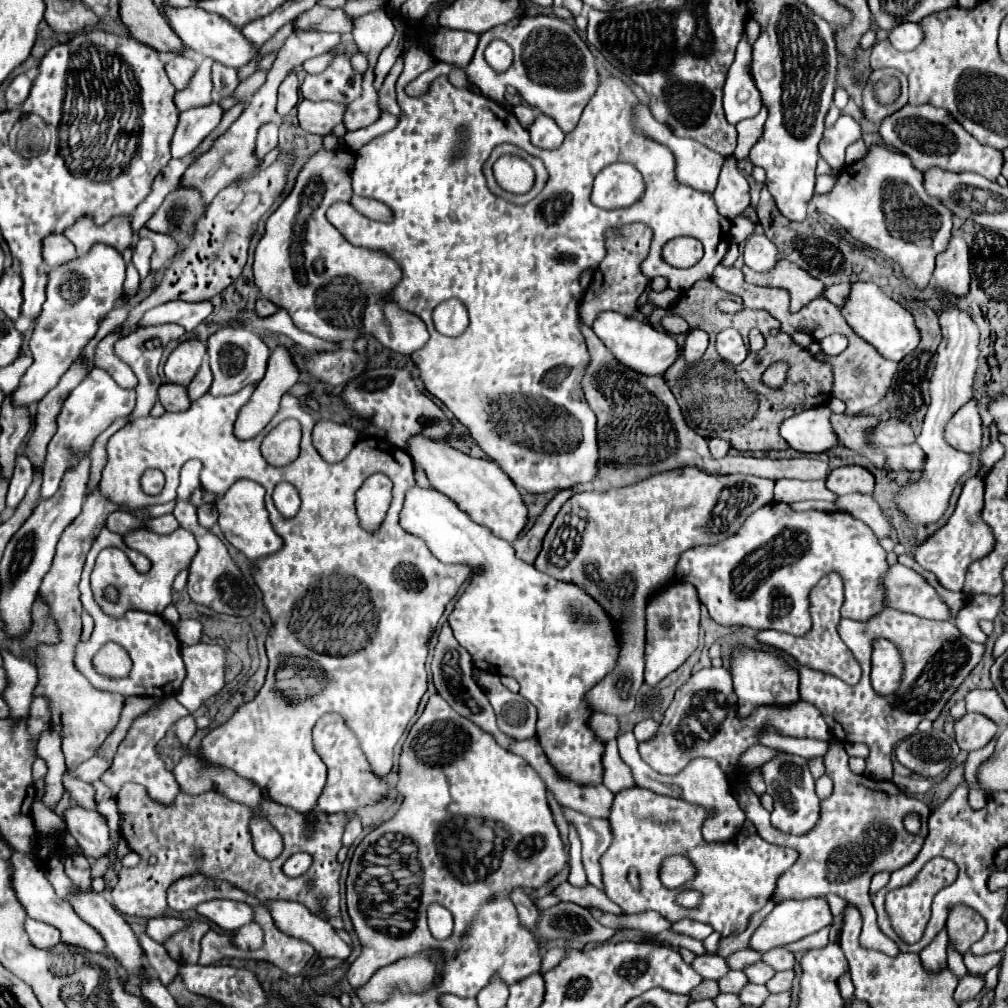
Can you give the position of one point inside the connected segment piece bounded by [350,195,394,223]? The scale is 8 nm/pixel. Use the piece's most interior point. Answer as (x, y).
(372, 209)

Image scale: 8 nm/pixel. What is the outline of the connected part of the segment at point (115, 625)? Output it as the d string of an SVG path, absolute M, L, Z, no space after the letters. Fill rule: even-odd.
M104 531L100 533L100 537L96 539L96 543L92 545L84 571L82 571L82 581L80 581L80 601L84 605L84 609L92 615L94 619L94 633L90 637L88 643L78 643L76 649L76 667L90 679L90 683L94 687L100 687L102 691L112 691L112 693L120 693L124 697L130 695L138 695L138 697L170 697L174 695L182 681L184 681L184 661L180 655L180 645L176 641L174 629L160 617L160 615L152 615L152 613L144 613L144 611L128 611L122 619L112 619L106 613L102 613L102 609L96 605L96 601L92 599L92 591L90 591L90 571L94 567L94 561L98 557L98 553L106 547L120 547L132 561L132 565L136 567L136 571L146 573L150 569L150 559L134 549L128 549L124 543L122 535L112 533L112 531ZM108 641L116 641L120 647L124 647L128 651L128 655L132 657L132 671L128 673L126 679L110 679L106 675L100 675L94 667L92 667L92 657L98 653L98 649L108 643Z

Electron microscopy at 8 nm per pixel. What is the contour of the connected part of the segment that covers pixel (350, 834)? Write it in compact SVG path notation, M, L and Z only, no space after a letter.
M350 813L350 823L344 831L344 837L342 837L342 845L344 847L350 847L354 843L354 839L362 833L362 825L360 825L360 817L356 813Z

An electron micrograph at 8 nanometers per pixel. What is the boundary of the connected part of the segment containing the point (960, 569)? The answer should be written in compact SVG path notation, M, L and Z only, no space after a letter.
M980 477L968 479L962 489L962 495L958 499L958 505L956 505L952 517L946 521L946 525L940 527L928 539L924 539L920 545L910 547L912 557L924 569L932 571L938 577L938 581L944 587L948 587L950 591L962 591L968 563L972 563L972 559L980 559L980 555L986 555L988 551L992 551L992 531L988 531L988 527L984 527L984 523L980 523L980 519L976 519L976 515L980 515L982 497L984 497L984 481Z

